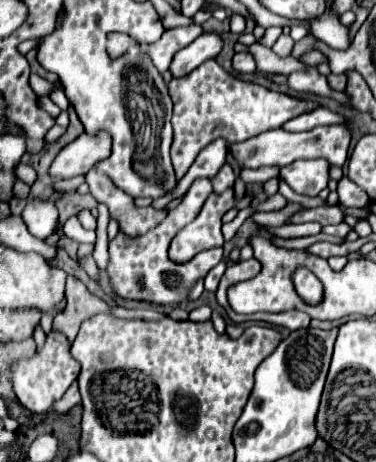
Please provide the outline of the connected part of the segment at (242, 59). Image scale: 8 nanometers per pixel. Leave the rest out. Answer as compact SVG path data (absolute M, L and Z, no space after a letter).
M238 52L238 54L234 54L234 58L232 58L232 68L234 68L234 72L238 72L238 74L250 74L250 72L256 72L256 62L254 62L252 54Z

